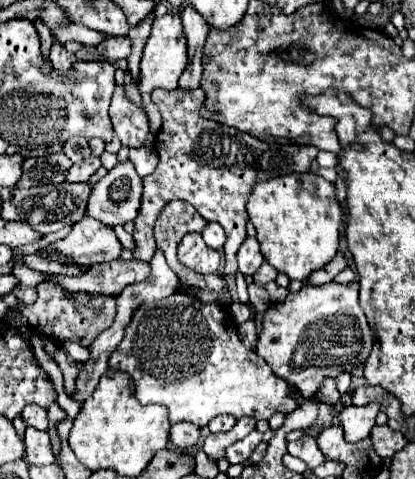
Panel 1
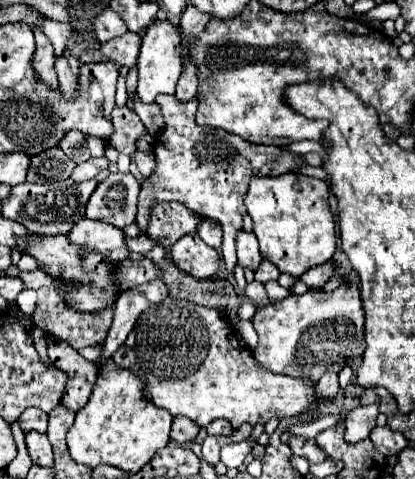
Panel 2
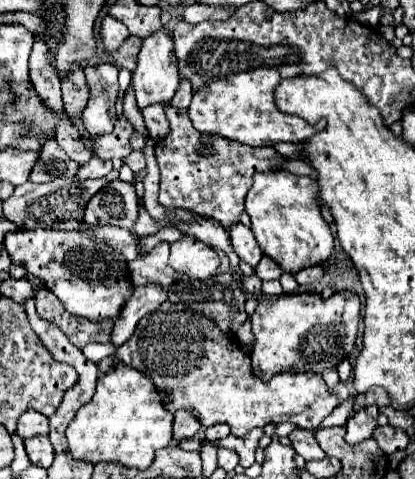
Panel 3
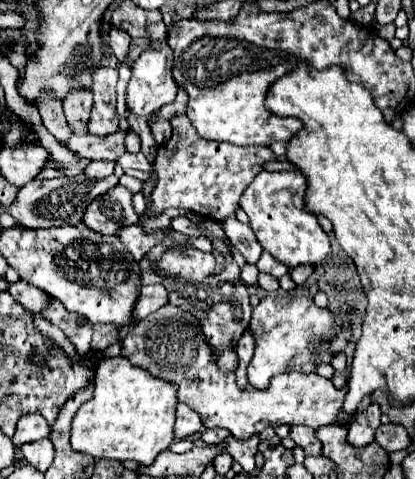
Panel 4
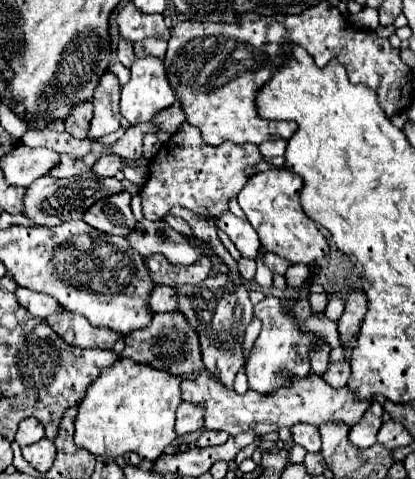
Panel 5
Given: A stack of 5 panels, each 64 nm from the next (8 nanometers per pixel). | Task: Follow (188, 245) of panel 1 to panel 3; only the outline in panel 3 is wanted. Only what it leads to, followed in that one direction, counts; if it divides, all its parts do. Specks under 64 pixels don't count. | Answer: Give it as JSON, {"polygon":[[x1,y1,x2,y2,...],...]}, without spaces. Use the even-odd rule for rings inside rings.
{"polygon":[[182,236,178,242,170,244,168,266,172,266,180,274,186,274,192,280,204,280,216,274,220,258,204,242]]}

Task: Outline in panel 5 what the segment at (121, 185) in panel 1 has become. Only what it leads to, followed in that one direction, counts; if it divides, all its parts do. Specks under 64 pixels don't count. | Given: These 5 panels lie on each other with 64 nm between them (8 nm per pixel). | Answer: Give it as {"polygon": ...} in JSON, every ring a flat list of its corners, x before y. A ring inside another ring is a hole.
{"polygon":[[120,192,104,200,98,200,84,214,84,222,92,224,92,228,104,234,128,236,132,228,136,228,136,218,130,208,130,198,132,196,128,192]]}

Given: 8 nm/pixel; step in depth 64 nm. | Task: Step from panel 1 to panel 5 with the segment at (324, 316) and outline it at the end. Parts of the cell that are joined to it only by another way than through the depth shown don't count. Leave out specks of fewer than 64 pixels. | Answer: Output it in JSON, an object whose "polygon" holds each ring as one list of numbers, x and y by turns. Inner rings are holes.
{"polygon":[[266,296,262,302,258,302,254,306,254,316,258,316,262,320,262,332,256,338,252,350,246,358,246,366,244,366,250,390,260,392,260,394,270,394,270,392,276,392,282,384,288,384,290,378,294,378,294,376,304,378,304,376,310,374,308,350,310,350,312,344,324,342,322,338,300,330,300,322,306,320,310,314,312,314,310,304,296,300,294,306,292,306,294,318,290,318,278,296]]}

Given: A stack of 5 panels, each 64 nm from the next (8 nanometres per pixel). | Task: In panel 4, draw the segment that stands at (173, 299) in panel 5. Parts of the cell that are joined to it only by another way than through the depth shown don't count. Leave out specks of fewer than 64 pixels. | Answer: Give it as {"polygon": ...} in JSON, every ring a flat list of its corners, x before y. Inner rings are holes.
{"polygon":[[152,284,152,286,144,286,140,300,136,302,136,320,146,318,148,314,156,312,158,308,168,304,168,292,162,284]]}

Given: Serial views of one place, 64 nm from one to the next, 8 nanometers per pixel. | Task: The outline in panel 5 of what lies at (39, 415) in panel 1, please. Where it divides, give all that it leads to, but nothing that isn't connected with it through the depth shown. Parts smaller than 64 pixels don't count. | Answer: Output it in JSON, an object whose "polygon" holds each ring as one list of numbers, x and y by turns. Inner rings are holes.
{"polygon":[[26,418,20,422,18,432,16,432,16,442,20,446,30,446,44,438,44,426,36,418]]}

